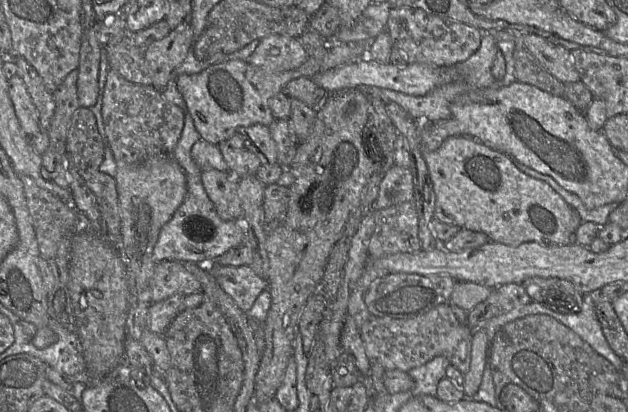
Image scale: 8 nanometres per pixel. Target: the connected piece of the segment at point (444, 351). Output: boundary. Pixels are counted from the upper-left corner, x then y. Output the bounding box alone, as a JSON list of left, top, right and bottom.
[360,302,473,376]

